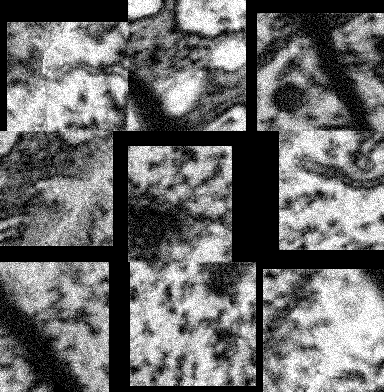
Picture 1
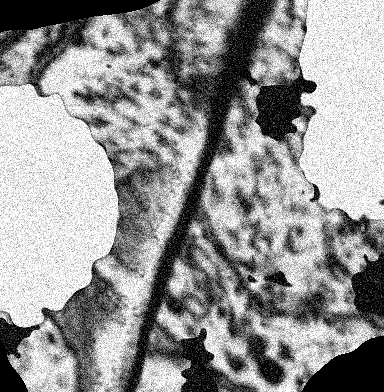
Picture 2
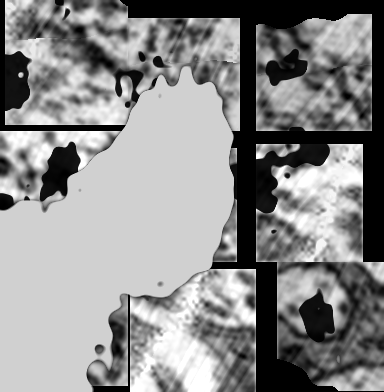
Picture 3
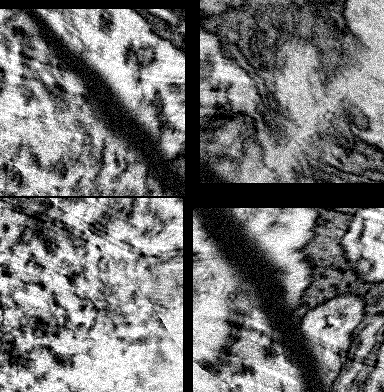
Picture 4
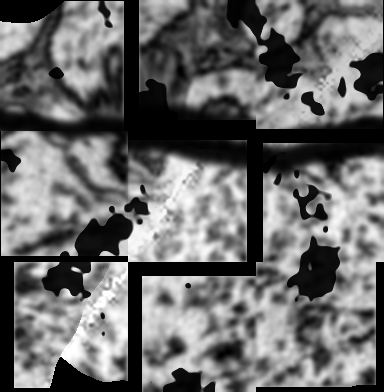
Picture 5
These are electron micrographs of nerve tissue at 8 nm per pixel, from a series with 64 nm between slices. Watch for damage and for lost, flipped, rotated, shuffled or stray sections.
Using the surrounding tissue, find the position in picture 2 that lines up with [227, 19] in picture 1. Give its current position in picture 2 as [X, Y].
[52, 351]

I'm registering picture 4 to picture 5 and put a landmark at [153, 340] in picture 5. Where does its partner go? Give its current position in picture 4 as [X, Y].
[27, 150]

